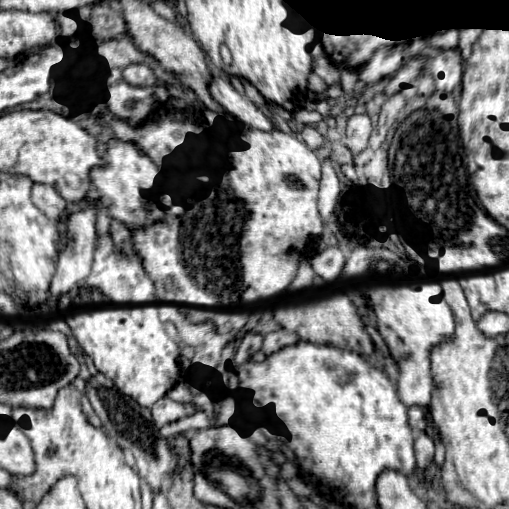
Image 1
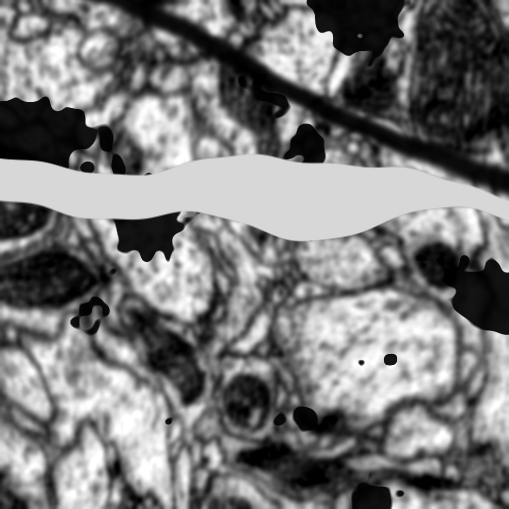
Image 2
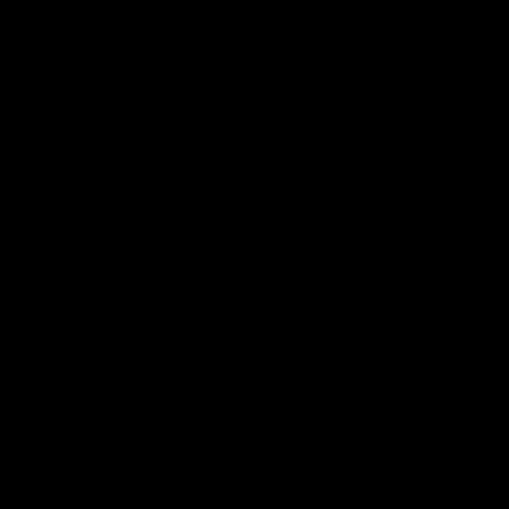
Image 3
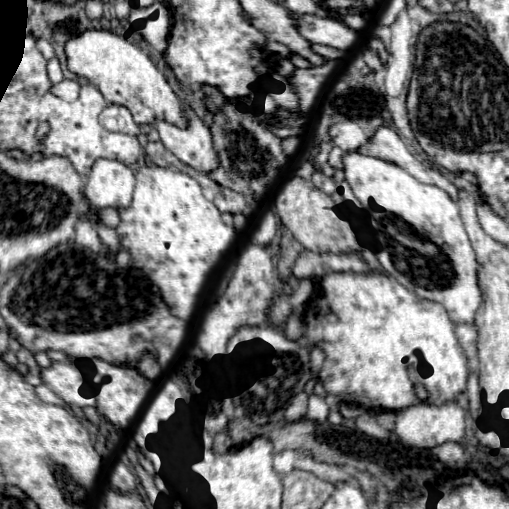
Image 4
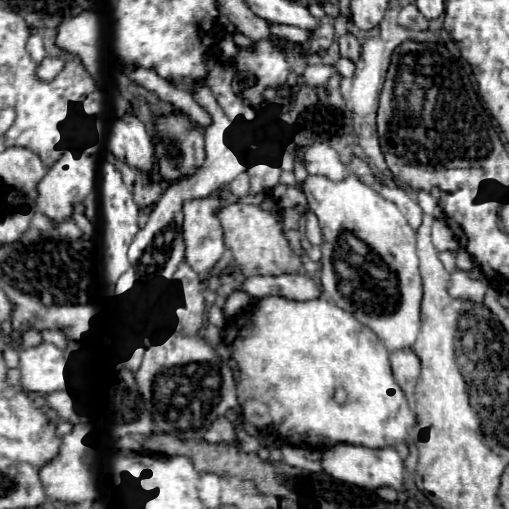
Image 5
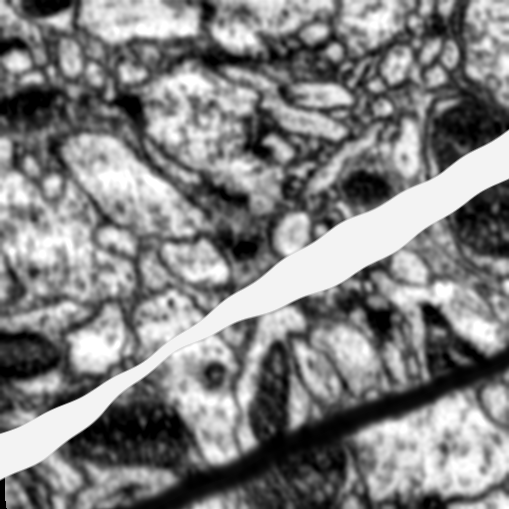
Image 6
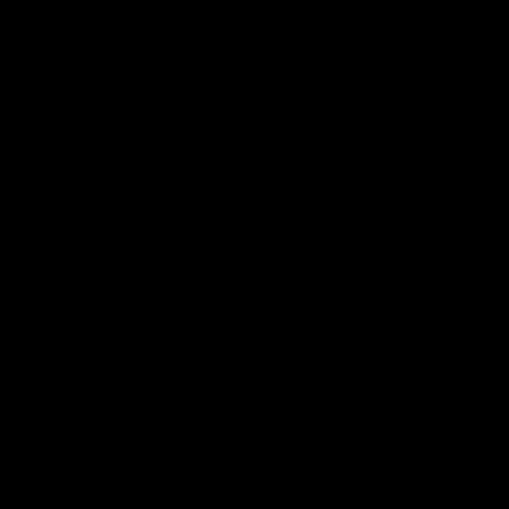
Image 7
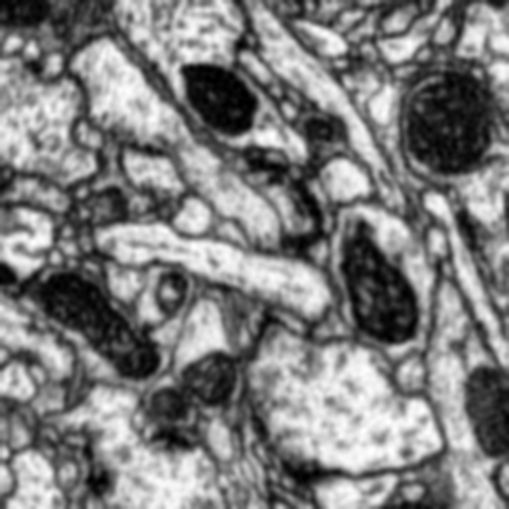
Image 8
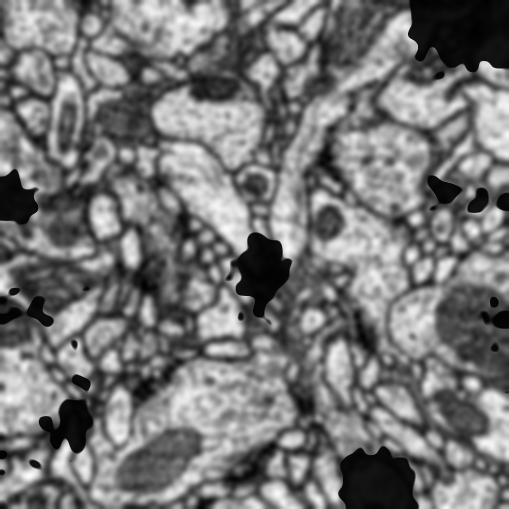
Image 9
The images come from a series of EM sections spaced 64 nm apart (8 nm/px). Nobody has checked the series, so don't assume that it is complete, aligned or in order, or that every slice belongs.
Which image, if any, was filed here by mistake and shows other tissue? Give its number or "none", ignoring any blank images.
9

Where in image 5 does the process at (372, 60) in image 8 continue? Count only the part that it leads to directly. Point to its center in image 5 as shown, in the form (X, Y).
(350, 48)

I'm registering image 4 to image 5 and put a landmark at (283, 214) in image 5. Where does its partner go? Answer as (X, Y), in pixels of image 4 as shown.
(317, 179)

